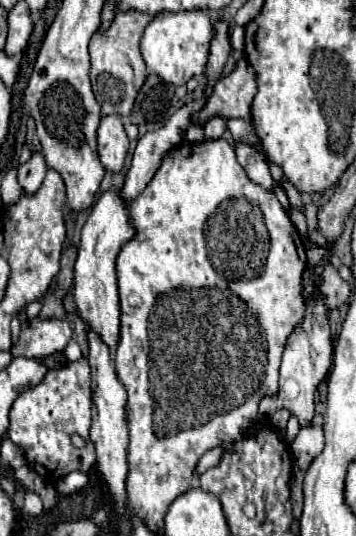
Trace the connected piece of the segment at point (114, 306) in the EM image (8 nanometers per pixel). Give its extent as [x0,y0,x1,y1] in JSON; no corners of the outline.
[74,188,136,348]

